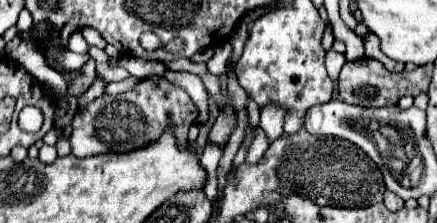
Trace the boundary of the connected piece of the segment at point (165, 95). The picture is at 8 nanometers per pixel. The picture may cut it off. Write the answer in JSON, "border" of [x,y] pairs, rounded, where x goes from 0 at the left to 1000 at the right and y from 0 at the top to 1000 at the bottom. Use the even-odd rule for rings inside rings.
{"border":[[[343,345],[320,363],[311,399],[293,417],[279,426],[238,417],[233,435],[201,462],[188,498],[178,498],[165,543],[165,605],[160,605],[165,686],[174,704],[206,704],[256,677],[261,686],[302,677],[362,623],[380,561],[403,570],[403,614],[412,632],[412,659],[421,659],[430,632],[426,623],[430,570],[449,543],[449,525],[453,489],[416,390],[394,381],[380,354]]]}

